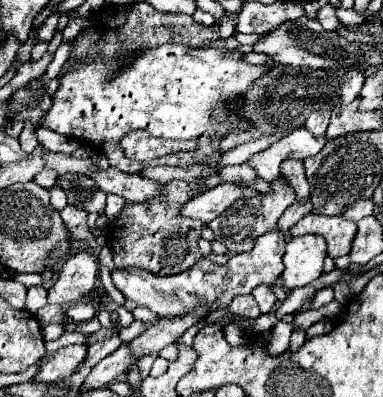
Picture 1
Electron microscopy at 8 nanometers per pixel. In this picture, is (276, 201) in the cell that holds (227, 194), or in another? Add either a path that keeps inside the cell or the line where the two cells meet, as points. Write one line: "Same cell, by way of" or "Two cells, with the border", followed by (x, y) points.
Two cells, with the border (208, 225), (211, 220), (223, 215), (223, 212), (234, 206), (237, 200), (251, 199), (260, 194)

